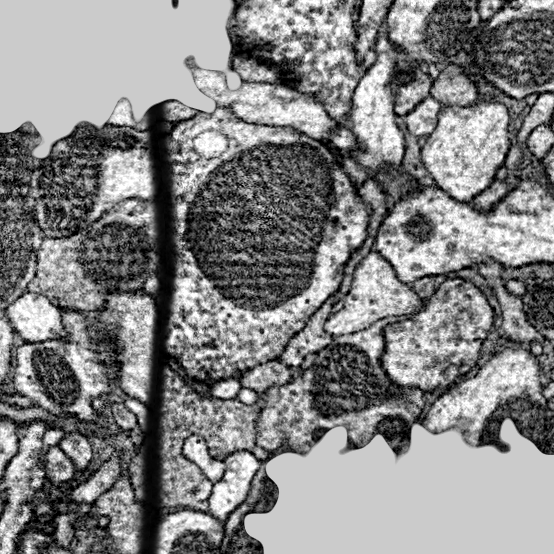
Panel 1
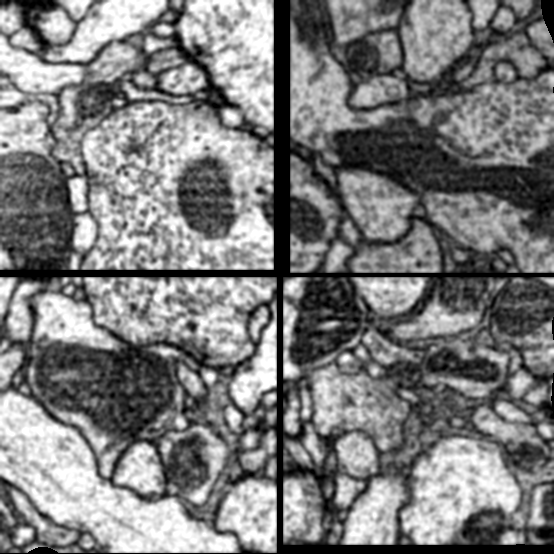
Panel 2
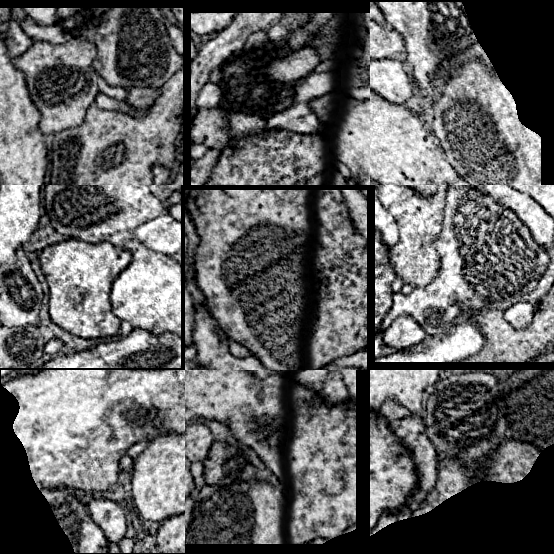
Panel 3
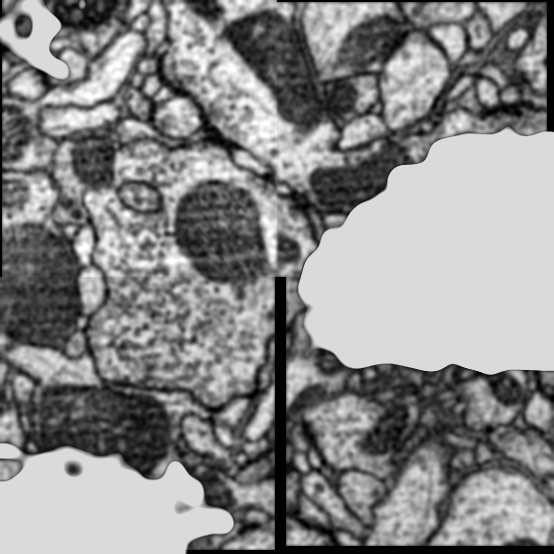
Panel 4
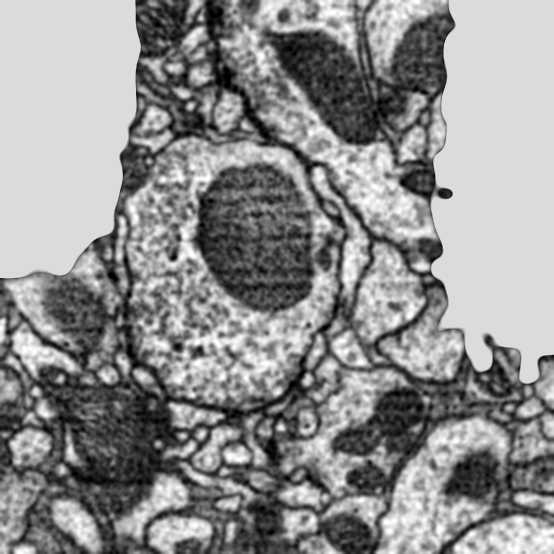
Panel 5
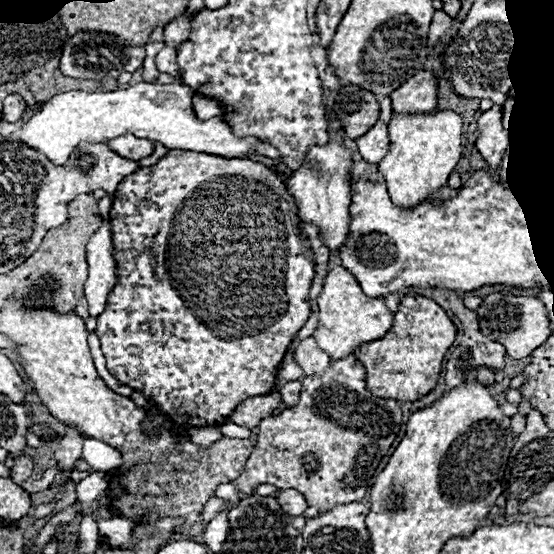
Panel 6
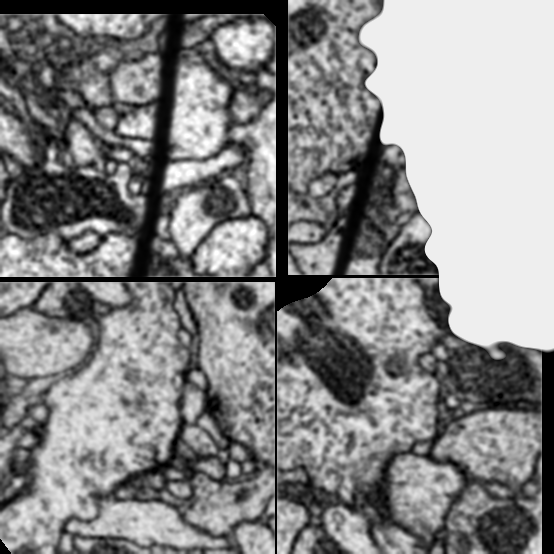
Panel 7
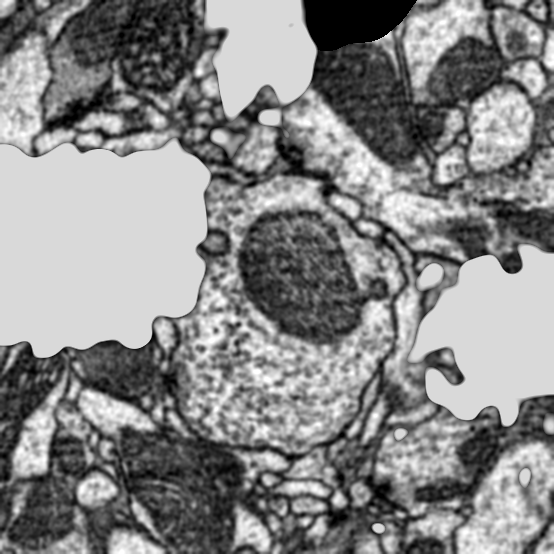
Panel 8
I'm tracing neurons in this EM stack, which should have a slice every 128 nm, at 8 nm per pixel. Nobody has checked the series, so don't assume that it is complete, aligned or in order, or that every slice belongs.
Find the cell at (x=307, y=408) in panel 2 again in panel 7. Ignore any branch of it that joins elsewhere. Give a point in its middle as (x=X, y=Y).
(x=73, y=201)

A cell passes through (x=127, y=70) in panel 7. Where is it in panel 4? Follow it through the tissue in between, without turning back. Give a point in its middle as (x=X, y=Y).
(x=362, y=492)

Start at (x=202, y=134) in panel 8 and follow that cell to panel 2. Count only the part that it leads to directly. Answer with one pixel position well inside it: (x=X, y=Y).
(x=141, y=77)

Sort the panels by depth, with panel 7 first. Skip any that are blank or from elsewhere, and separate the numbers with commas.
7, 2, 4, 8, 5, 3, 6, 1

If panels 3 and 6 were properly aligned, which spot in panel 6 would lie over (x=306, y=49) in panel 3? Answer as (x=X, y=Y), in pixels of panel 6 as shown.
(x=120, y=489)

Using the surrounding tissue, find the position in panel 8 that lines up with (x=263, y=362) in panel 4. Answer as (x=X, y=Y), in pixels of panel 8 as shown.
(x=353, y=410)

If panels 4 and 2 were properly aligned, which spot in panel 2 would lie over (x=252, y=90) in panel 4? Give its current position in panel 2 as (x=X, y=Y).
(x=263, y=48)

